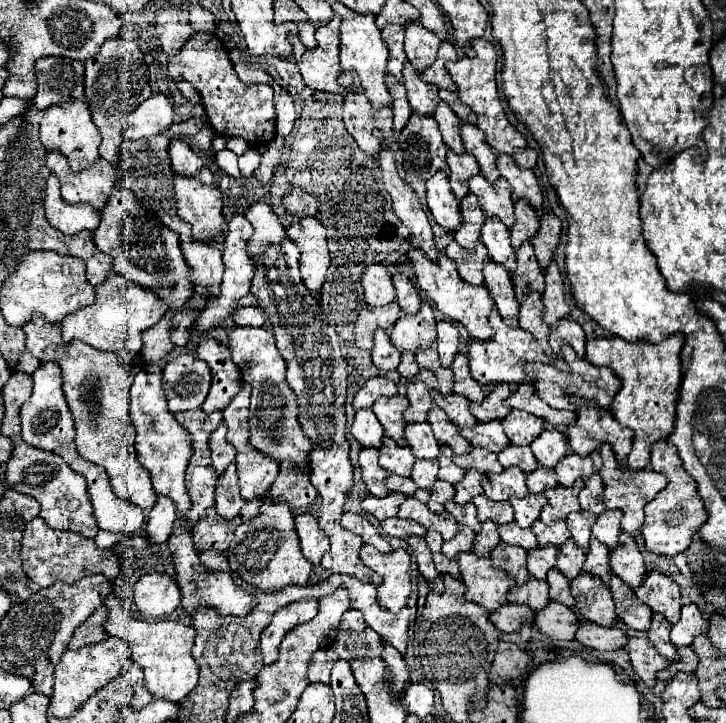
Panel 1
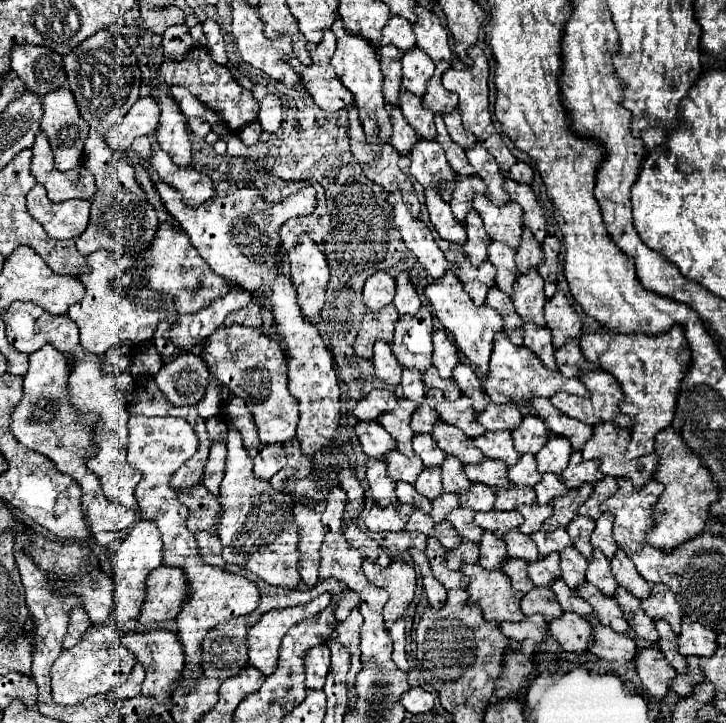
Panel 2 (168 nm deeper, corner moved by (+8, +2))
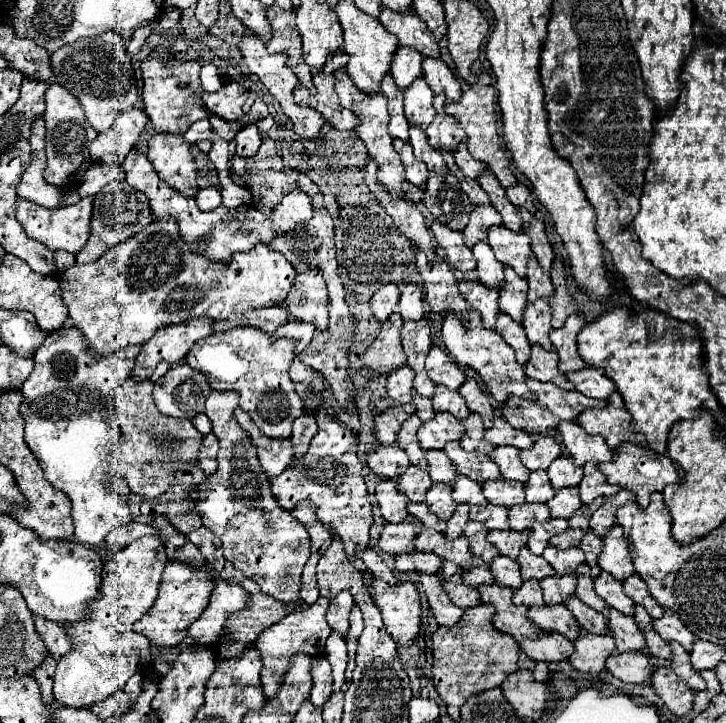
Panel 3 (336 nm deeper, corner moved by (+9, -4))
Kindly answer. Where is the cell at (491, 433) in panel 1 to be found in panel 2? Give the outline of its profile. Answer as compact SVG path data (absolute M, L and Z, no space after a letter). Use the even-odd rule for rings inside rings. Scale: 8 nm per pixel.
M486 431L480 437L474 437L474 447L478 447L486 457L502 459L506 465L514 465L518 461L518 453L512 445L510 431Z

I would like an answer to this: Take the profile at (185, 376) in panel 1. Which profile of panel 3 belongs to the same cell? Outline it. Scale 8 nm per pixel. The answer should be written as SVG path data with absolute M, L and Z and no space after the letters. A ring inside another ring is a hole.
M187 363L171 367L153 389L157 409L167 417L193 419L203 413L205 399L211 387L201 371L187 367Z

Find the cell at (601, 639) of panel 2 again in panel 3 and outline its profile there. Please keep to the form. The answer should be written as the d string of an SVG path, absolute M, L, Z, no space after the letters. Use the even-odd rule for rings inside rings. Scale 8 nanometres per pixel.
M613 653L607 659L607 671L623 683L651 683L655 671L645 653Z

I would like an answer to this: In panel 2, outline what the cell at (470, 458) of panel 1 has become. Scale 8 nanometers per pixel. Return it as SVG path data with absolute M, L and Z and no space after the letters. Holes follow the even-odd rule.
M486 457L478 465L464 465L464 475L474 483L486 483L490 487L510 487L512 483L506 477L504 461Z

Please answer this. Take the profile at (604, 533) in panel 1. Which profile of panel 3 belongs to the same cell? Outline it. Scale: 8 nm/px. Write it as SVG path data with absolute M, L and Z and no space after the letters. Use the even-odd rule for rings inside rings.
M615 525L609 535L603 539L605 547L599 555L599 567L607 571L613 579L623 581L629 575L635 573L631 551L629 551L629 541L625 539L623 531L619 525Z

